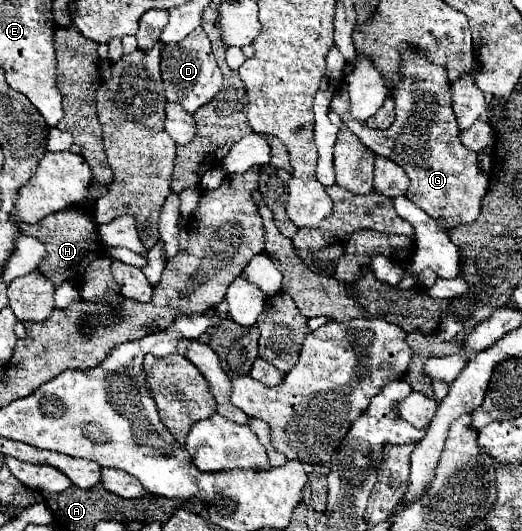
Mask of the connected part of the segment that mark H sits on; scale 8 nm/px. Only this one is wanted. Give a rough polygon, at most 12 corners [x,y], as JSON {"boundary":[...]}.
{"boundary":[[79,210],[19,224],[41,240],[39,268],[59,286],[81,282],[107,250],[97,222]]}

